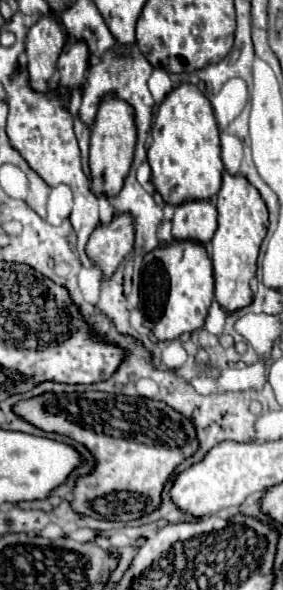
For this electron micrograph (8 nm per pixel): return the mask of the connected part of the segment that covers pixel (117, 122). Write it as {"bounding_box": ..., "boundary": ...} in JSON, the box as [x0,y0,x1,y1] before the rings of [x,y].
{"bounding_box":[89,96,137,196],"boundary":[[[103,96],[97,118],[91,130],[91,150],[89,150],[89,164],[91,164],[91,190],[93,194],[107,194],[113,196],[123,186],[123,180],[133,162],[133,150],[137,140],[135,128],[135,110],[129,102],[117,96]]]}

